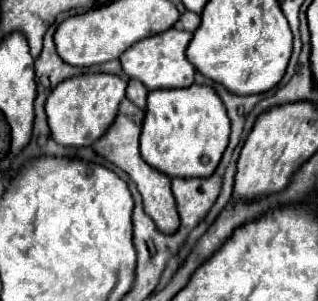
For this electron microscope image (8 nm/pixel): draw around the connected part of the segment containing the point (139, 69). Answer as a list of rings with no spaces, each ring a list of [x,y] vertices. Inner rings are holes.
[[[168,29],[164,33],[146,37],[132,47],[128,47],[120,55],[120,63],[124,73],[130,79],[142,81],[150,91],[152,89],[172,89],[172,87],[188,87],[194,83],[194,67],[186,59],[186,47],[192,39],[192,33],[188,31],[178,31],[178,29]]]

